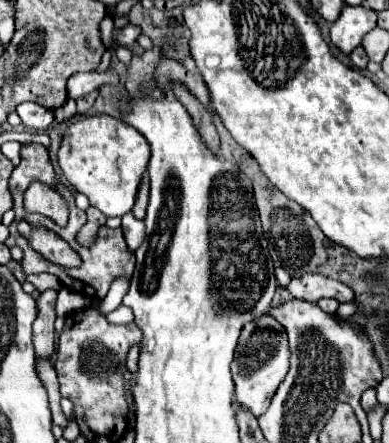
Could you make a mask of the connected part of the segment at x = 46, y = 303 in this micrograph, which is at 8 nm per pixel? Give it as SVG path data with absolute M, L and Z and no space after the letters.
M47 289L39 295L37 303L39 303L39 317L45 317L51 315L51 311L55 311L55 299L57 299L57 289Z

